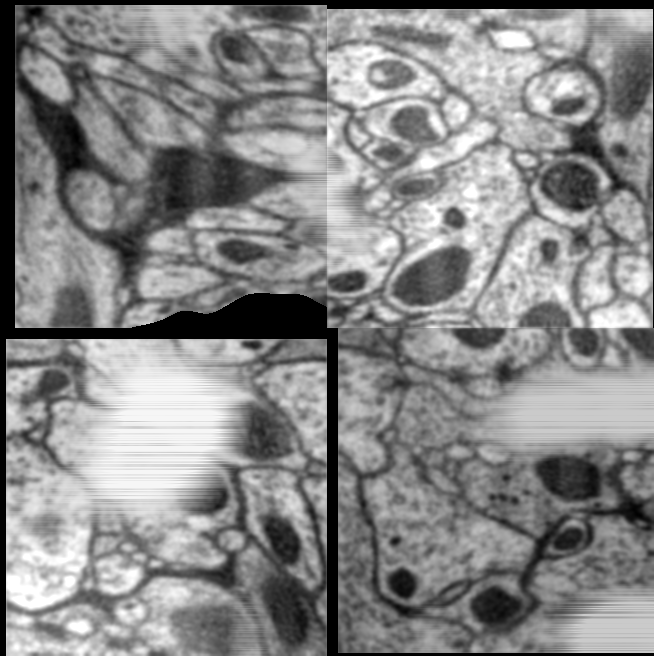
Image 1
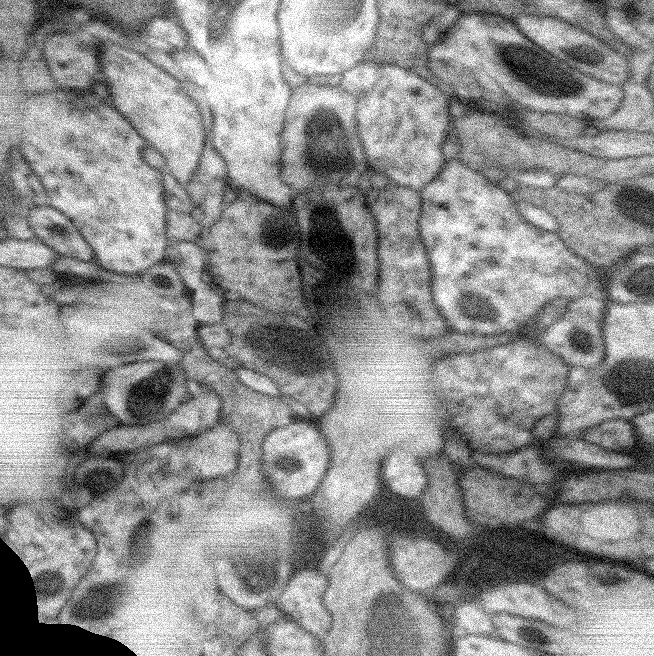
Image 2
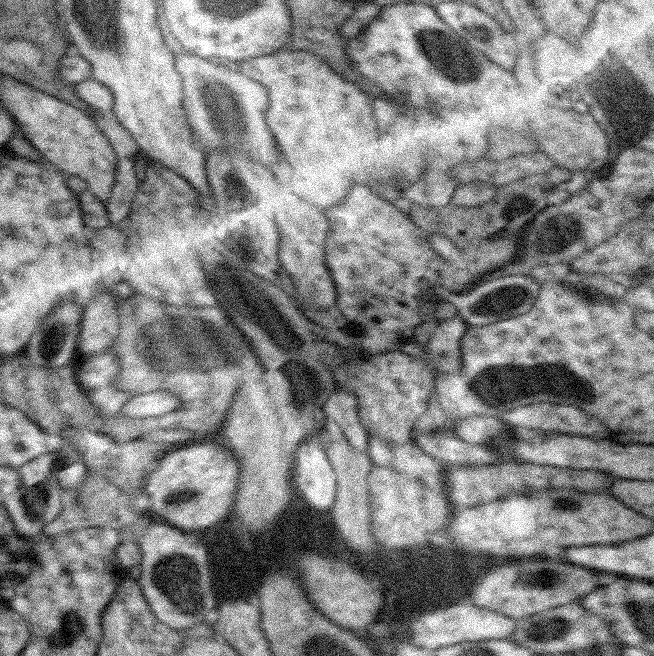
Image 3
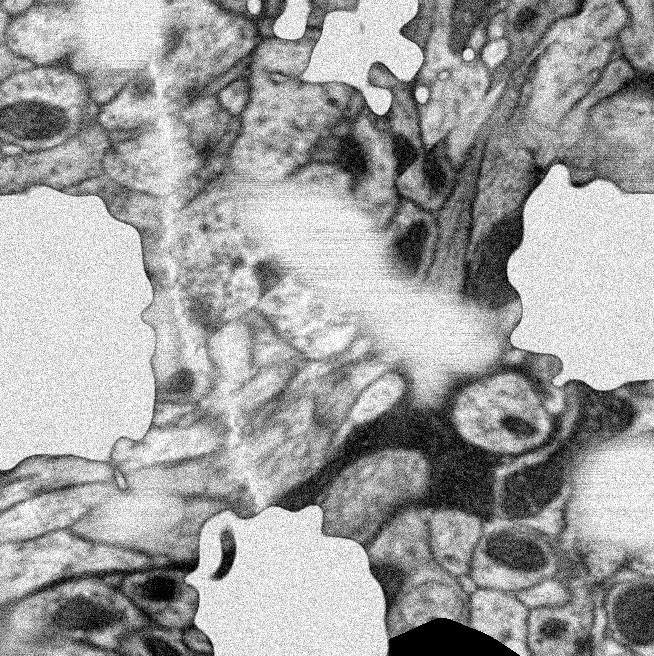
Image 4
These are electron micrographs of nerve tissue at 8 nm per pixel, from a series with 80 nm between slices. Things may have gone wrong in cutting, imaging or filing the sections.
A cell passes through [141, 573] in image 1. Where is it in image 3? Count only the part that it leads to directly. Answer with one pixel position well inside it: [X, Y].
[100, 332]

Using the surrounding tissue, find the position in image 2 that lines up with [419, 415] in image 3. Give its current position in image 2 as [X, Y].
[541, 412]

